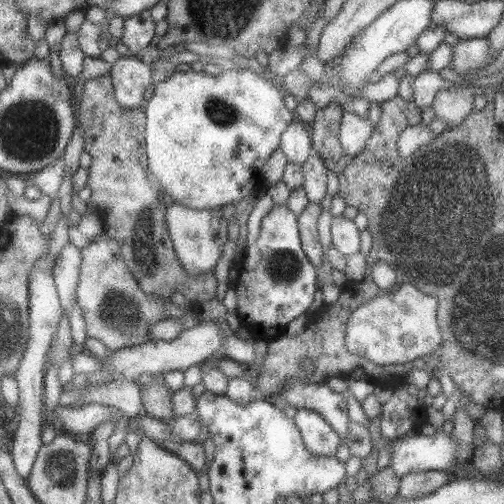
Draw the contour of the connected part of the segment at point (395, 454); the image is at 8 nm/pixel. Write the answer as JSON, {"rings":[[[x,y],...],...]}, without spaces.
{"rings":[[[440,429],[432,436],[426,435],[412,435],[398,439],[391,444],[390,449],[390,466],[389,468],[394,471],[394,475],[398,479],[402,479],[406,474],[416,472],[429,472],[429,471],[446,471],[452,466],[457,466],[460,463],[456,459],[457,442],[451,438],[448,433],[442,433]]]}

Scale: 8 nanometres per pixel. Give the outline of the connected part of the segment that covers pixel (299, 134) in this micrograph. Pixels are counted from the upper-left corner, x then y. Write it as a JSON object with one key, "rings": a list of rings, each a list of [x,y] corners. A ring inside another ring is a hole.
{"rings":[[[294,120],[282,134],[279,149],[292,164],[304,164],[312,154],[310,129]]]}

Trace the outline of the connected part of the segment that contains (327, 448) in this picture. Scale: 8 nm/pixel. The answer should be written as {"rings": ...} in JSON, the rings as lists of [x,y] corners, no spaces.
{"rings":[[[298,409],[293,421],[312,457],[335,457],[341,438],[320,414],[313,410]]]}

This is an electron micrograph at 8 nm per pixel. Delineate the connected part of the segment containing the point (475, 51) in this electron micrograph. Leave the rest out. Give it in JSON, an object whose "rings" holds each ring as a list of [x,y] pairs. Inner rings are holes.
{"rings":[[[486,37],[462,39],[452,48],[452,67],[458,73],[474,73],[488,66],[490,52]]]}

